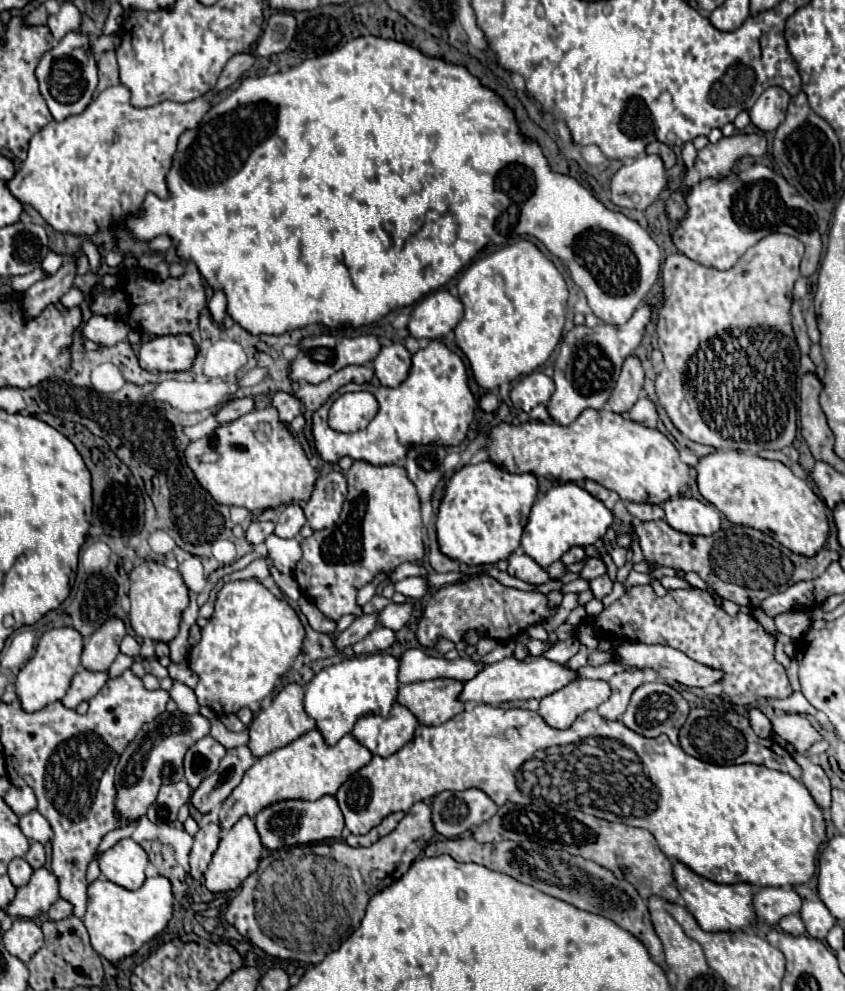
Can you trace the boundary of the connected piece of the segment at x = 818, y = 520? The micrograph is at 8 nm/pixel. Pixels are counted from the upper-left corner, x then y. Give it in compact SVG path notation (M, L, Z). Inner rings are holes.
M717 451L699 457L695 471L699 493L731 523L771 533L775 541L799 555L811 557L811 553L817 553L825 545L829 525L821 499L807 481L799 479L781 461L769 461L759 455L741 455L739 451Z

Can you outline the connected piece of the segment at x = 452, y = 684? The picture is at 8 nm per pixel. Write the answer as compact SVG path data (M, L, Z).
M431 679L401 685L397 701L409 707L421 723L441 725L465 709L465 703L459 699L461 693L461 681Z

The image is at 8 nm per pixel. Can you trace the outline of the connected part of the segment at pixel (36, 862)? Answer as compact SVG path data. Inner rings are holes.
M33 841L31 847L29 847L29 853L25 855L25 859L29 861L29 865L33 869L41 869L43 863L45 863L45 849L43 849L43 845L37 843L37 841Z

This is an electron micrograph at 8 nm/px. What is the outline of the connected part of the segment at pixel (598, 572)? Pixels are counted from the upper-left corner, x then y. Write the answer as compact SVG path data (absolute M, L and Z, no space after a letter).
M591 557L589 563L581 569L581 577L583 579L595 579L595 577L601 577L605 573L607 573L607 565L599 557Z

